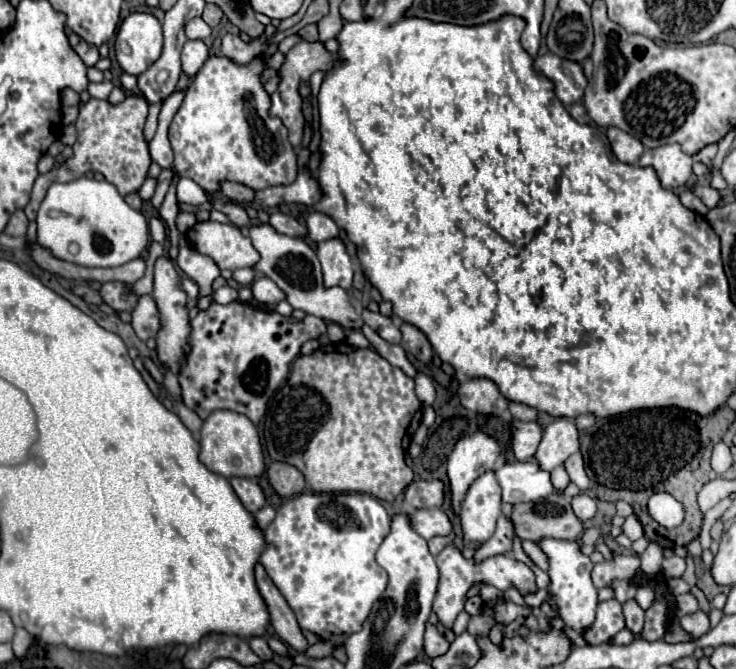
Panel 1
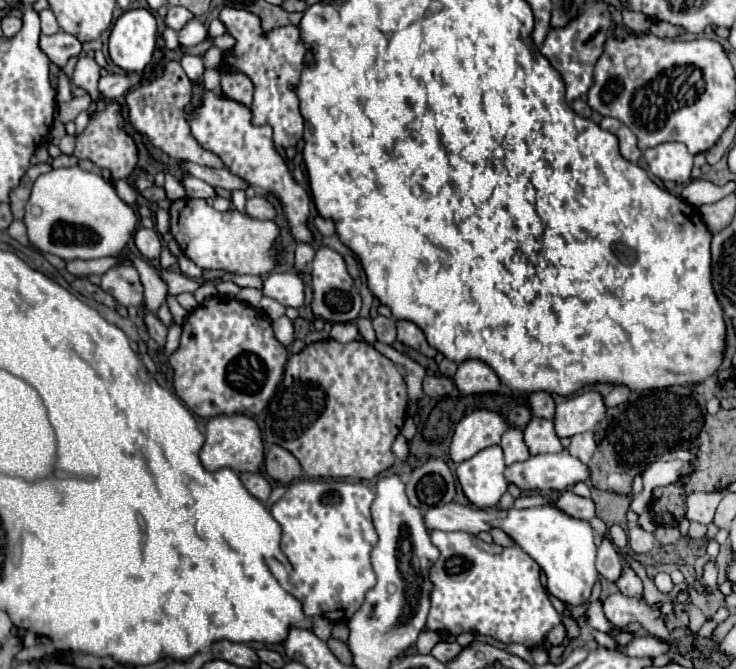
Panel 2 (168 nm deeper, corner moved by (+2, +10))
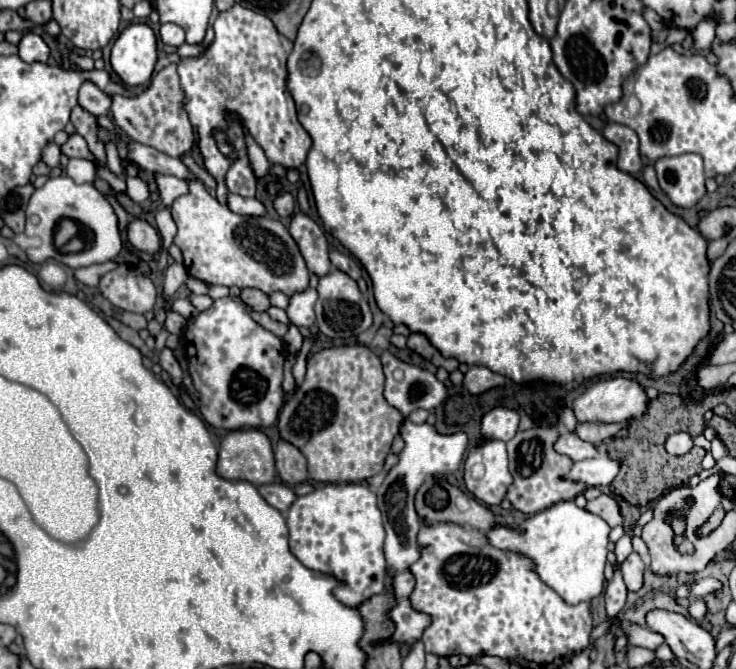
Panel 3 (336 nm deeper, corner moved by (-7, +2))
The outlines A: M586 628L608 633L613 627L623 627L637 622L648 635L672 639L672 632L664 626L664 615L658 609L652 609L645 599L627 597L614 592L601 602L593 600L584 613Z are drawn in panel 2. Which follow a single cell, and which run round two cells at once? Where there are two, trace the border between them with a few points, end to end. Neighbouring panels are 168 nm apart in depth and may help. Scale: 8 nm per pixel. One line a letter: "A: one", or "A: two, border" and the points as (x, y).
A: two, border (602, 602), (602, 611), (614, 626)

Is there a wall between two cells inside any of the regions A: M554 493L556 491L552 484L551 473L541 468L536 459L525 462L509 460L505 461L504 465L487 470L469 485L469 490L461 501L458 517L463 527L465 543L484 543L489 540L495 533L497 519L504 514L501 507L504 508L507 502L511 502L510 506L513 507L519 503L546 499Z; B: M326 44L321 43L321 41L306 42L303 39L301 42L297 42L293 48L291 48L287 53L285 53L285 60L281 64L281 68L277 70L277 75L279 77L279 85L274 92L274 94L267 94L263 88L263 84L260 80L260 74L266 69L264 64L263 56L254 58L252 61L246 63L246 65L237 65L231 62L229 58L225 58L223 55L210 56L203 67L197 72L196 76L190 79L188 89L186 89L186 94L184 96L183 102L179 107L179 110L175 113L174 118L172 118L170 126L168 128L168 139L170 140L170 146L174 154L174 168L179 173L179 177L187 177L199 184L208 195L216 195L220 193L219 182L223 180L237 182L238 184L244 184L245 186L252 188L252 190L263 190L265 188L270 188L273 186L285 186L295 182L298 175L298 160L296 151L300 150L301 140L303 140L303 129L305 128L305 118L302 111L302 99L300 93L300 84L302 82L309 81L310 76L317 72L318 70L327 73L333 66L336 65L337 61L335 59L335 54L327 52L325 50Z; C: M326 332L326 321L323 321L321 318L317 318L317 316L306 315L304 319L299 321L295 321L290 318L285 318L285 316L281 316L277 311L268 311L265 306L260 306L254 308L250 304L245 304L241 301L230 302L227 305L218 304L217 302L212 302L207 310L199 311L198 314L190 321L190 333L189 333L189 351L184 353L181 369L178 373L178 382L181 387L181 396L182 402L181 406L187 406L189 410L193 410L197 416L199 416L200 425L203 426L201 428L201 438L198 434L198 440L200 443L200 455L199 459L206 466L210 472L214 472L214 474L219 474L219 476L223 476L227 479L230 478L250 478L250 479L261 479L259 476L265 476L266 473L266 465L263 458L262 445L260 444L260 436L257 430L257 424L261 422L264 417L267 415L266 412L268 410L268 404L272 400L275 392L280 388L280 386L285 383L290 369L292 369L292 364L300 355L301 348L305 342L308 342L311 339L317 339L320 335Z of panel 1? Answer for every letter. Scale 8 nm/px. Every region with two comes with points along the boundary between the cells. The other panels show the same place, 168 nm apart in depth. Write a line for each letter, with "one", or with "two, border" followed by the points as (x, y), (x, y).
A: two, border (495, 468), (494, 472), (500, 488), (503, 505)
B: two, border (270, 95), (268, 112), (280, 120), (287, 132), (287, 139), (295, 151)
C: two, border (200, 422), (216, 409), (229, 409), (246, 415), (256, 426)

